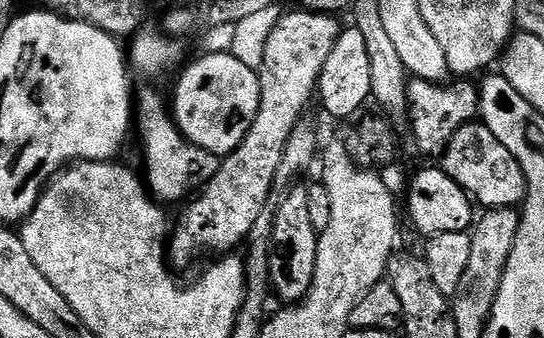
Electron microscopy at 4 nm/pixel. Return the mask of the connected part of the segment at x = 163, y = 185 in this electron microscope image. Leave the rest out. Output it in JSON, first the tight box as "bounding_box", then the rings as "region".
{"bounding_box":[138,93,218,202],"region":[[[144,93],[141,97],[139,94],[138,129],[139,125],[144,132],[142,157],[146,165],[148,161],[146,184],[153,198],[161,202],[180,200],[183,202],[189,195],[195,194],[197,190],[207,185],[208,180],[215,175],[218,164],[216,154],[190,143],[180,134],[180,128],[177,127],[169,106],[158,94]]]}

